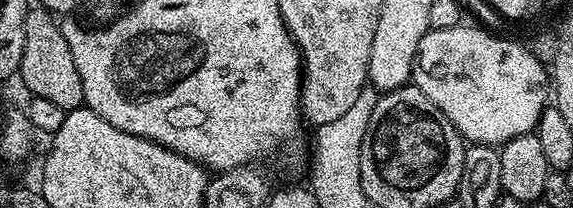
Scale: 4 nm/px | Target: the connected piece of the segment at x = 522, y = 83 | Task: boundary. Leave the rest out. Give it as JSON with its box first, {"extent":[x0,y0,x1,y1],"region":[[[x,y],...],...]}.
{"extent":[412,26,547,146],"region":[[[458,26],[451,30],[430,30],[419,42],[417,63],[412,79],[415,86],[441,113],[450,120],[457,133],[469,144],[492,144],[500,146],[516,136],[530,135],[536,129],[541,111],[547,106],[547,68],[528,47],[513,40],[500,40],[484,27],[465,28]]]}

